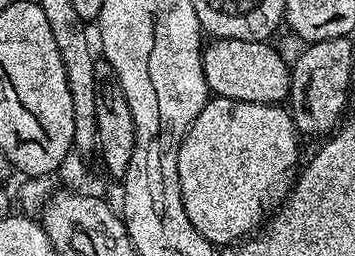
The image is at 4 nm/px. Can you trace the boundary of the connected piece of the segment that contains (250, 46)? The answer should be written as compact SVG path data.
M214 39L205 44L202 53L206 86L217 98L252 101L253 103L281 104L290 94L291 64L282 60L282 55L266 41L240 41L239 39Z

